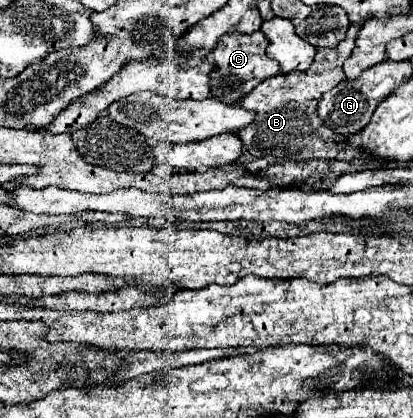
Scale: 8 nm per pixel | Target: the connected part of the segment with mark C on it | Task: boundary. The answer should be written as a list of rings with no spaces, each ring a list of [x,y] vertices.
[[[252,32],[246,36],[222,36],[222,40],[218,40],[218,46],[212,52],[216,62],[214,74],[210,74],[212,98],[218,98],[228,104],[238,104],[238,100],[250,90],[254,90],[262,80],[280,74],[278,62],[266,56],[266,46],[268,40],[262,36],[262,32]]]

